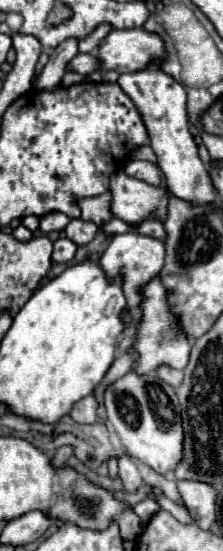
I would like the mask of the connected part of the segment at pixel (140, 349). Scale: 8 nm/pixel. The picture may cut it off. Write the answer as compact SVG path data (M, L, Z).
M159 277L153 279L145 291L145 301L141 303L143 309L143 319L139 325L139 335L131 347L131 351L139 353L139 367L135 369L139 375L143 373L151 373L157 369L159 363L171 363L171 367L175 369L185 369L187 361L189 361L189 353L191 353L191 343L187 341L183 329L175 323L175 317L169 313L169 305L167 305L167 291L161 285Z

